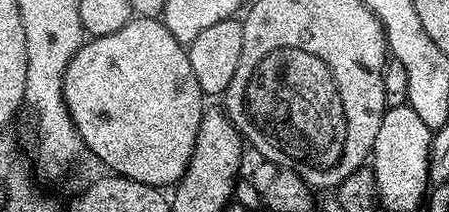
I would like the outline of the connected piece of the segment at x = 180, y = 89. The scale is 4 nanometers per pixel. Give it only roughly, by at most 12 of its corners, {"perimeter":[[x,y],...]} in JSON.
{"perimeter":[[135,16],[65,68],[110,173],[182,178],[205,95],[184,43]]}

